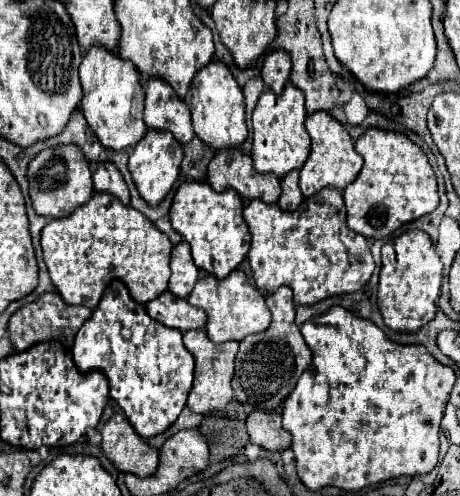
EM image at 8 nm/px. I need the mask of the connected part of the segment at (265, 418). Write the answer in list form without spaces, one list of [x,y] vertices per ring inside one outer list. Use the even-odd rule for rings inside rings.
[[[254,410],[246,418],[246,430],[250,434],[250,442],[258,444],[266,450],[290,448],[290,434],[282,428],[278,412]]]

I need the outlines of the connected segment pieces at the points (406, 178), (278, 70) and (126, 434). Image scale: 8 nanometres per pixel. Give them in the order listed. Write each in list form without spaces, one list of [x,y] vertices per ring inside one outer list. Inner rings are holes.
[[[368,128],[356,140],[364,166],[356,180],[344,188],[348,226],[364,238],[386,238],[396,228],[430,214],[438,206],[436,176],[428,156],[406,134]]]
[[[280,48],[268,52],[264,58],[264,66],[262,66],[262,80],[264,80],[266,88],[280,94],[288,82],[288,76],[290,76],[288,52],[280,50]]]
[[[112,414],[102,428],[102,450],[122,472],[150,476],[158,468],[158,450],[142,440],[124,414]]]

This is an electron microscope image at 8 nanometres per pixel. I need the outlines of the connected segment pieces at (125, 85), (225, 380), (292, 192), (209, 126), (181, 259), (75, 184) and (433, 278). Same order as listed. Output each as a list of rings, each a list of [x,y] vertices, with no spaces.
[[[92,46],[92,50],[86,52],[80,64],[80,82],[84,90],[80,108],[90,128],[96,132],[98,140],[110,150],[124,150],[136,146],[148,130],[148,126],[142,120],[144,88],[140,84],[140,74],[136,66],[118,58],[118,54],[104,50],[104,46]]]
[[[188,330],[184,332],[184,346],[190,350],[190,354],[196,360],[196,370],[194,370],[194,386],[188,394],[186,406],[198,414],[206,414],[212,410],[222,410],[230,400],[232,400],[232,374],[234,374],[234,358],[238,352],[238,342],[224,342],[224,344],[214,344],[206,336],[206,330]]]
[[[292,170],[282,178],[282,194],[280,194],[278,206],[282,210],[292,212],[302,204],[302,200],[304,200],[304,196],[302,196],[302,192],[298,188],[298,170]]]
[[[212,60],[208,66],[200,68],[192,78],[192,84],[184,102],[192,112],[194,132],[204,144],[220,150],[220,148],[238,148],[246,140],[248,128],[244,118],[242,88],[238,86],[230,68],[224,62]]]
[[[180,242],[174,246],[172,250],[172,260],[170,260],[170,270],[172,270],[172,276],[170,276],[170,286],[168,290],[180,298],[186,298],[198,276],[200,276],[200,270],[198,266],[192,262],[192,254],[190,254],[190,246],[188,242]]]
[[[58,146],[58,148],[42,150],[28,164],[28,184],[30,184],[30,198],[36,214],[46,218],[68,216],[78,206],[86,204],[94,194],[90,162],[84,158],[80,146]]]
[[[408,230],[382,246],[382,270],[378,282],[378,308],[384,324],[398,332],[416,332],[436,314],[442,284],[442,260],[428,234]]]

